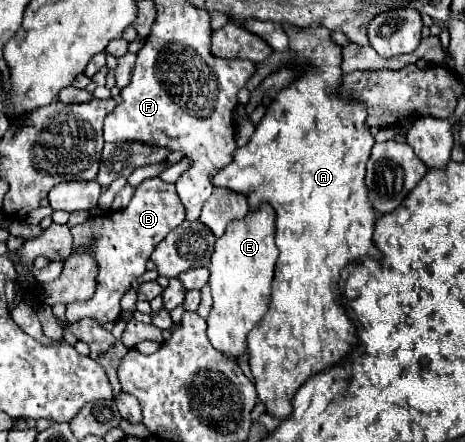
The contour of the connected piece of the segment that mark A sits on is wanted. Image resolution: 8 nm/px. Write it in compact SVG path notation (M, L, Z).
M284 25L286 33L290 35L290 49L296 51L296 59L294 59L294 65L302 65L304 69L304 75L300 79L296 79L292 85L288 85L286 89L282 89L276 99L270 103L266 115L262 117L262 121L256 125L256 131L252 135L252 139L242 147L242 149L236 149L234 153L234 159L222 167L222 171L218 171L218 175L214 175L212 183L214 187L228 187L232 191L238 191L238 193L246 193L250 197L250 209L254 209L258 203L270 203L274 209L276 209L276 245L280 249L280 257L278 257L278 263L276 263L276 271L274 271L274 281L272 281L272 299L270 299L270 307L268 307L268 313L262 317L260 323L258 323L255 329L252 329L247 336L248 347L248 363L250 363L250 371L254 375L254 385L256 385L256 391L258 391L258 399L266 405L266 413L280 419L280 421L286 421L292 413L292 395L302 387L302 383L306 383L306 379L342 363L358 345L358 335L356 335L356 325L350 321L350 317L346 315L346 307L340 303L340 287L338 287L338 281L340 281L340 273L346 265L350 263L358 263L358 261L364 261L362 257L374 257L374 259L382 259L382 253L374 247L372 243L372 231L374 231L374 225L376 225L376 213L368 201L368 195L366 195L366 185L364 185L364 171L366 171L366 161L370 157L370 149L374 145L374 137L370 133L370 129L364 125L366 121L366 107L362 103L348 103L348 101L342 101L338 95L336 95L336 89L338 89L338 83L340 83L340 77L342 77L342 71L340 71L340 61L342 61L342 49L340 45L332 43L330 41L330 31L326 27L308 27L308 29L296 29L296 27L290 27L290 25Z

